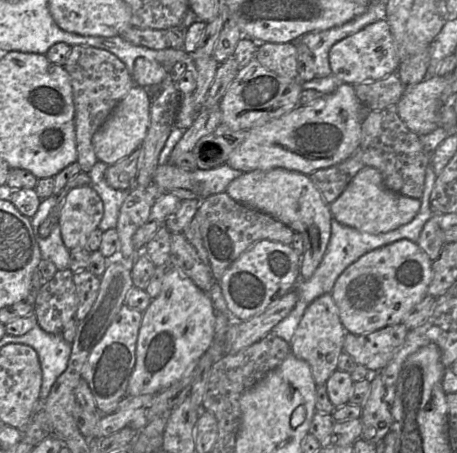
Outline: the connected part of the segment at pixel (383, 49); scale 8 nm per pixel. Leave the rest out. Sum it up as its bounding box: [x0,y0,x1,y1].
[329,18,399,85]

